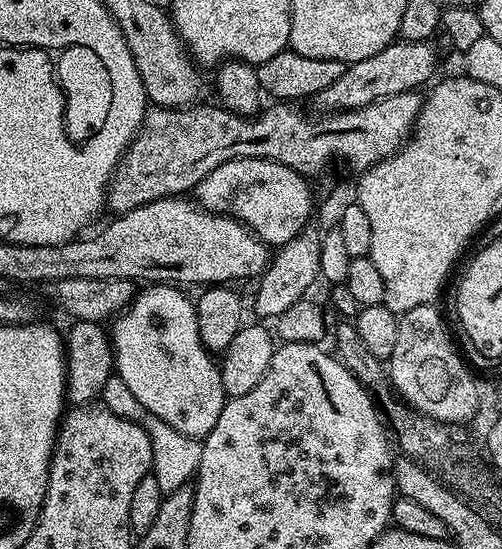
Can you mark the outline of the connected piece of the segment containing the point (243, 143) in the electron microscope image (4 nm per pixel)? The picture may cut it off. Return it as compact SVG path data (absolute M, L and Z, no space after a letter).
M412 91L360 109L315 114L302 113L291 103L271 103L254 117L239 117L228 109L204 103L178 109L148 108L143 126L107 183L106 208L118 215L162 197L190 194L209 171L238 157L269 159L304 175L321 172L330 161L344 161L356 171L371 169L378 161L392 157L411 136L424 102L419 95Z

